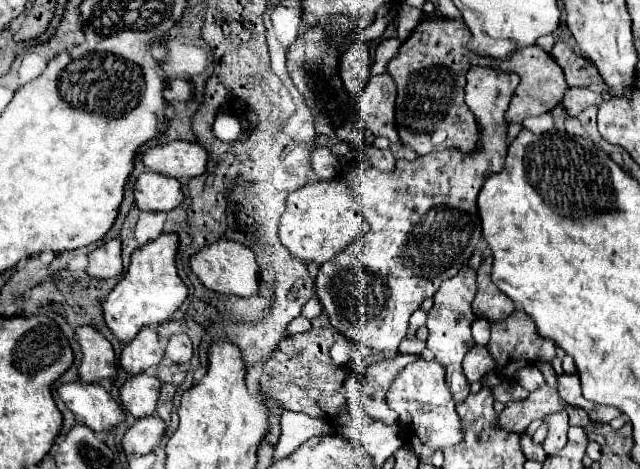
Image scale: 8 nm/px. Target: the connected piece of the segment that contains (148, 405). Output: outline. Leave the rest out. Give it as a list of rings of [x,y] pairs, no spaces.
[[[140,373],[130,377],[120,389],[120,401],[128,415],[134,419],[148,417],[156,411],[156,401],[160,393],[162,381],[156,379],[152,373]]]

